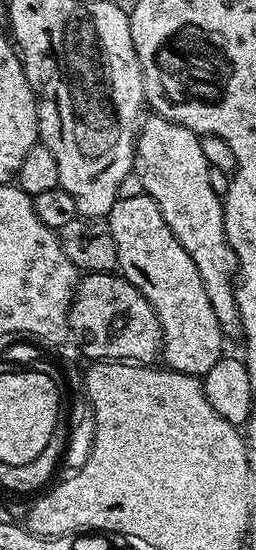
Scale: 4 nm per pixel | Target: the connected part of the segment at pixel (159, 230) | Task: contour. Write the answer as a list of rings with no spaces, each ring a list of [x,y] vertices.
[[[145,193],[132,199],[118,198],[108,220],[112,239],[116,239],[117,272],[148,299],[160,319],[161,356],[164,361],[166,357],[165,364],[175,373],[205,377],[224,356],[224,338],[216,311],[212,311],[212,303],[208,303],[204,279],[200,279],[200,271],[196,271],[196,263],[192,263],[188,251],[180,247],[176,235],[172,235],[168,223],[164,223],[160,207]]]

